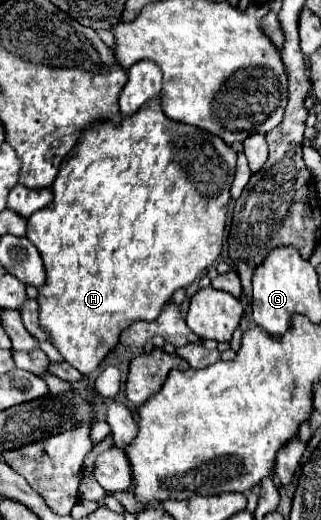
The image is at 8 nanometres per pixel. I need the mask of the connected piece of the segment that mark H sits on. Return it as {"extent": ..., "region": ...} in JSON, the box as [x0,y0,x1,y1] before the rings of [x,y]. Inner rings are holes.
{"extent":[26,97,236,375],"region":[[[160,97],[154,101],[148,101],[138,113],[134,113],[134,117],[124,117],[120,127],[106,121],[106,123],[96,123],[94,129],[86,129],[80,135],[78,143],[64,157],[60,165],[60,173],[52,185],[52,191],[54,191],[52,203],[28,217],[26,237],[40,251],[42,263],[46,269],[46,283],[42,285],[42,289],[38,289],[40,329],[46,331],[46,335],[50,337],[52,345],[60,351],[60,355],[82,375],[96,371],[96,367],[104,361],[104,357],[120,343],[120,335],[126,327],[130,327],[134,321],[154,321],[162,313],[162,307],[170,301],[170,297],[178,289],[190,287],[194,279],[218,259],[222,251],[222,241],[224,241],[224,225],[226,225],[234,169],[236,169],[236,153],[220,137],[208,131],[202,131],[198,127],[168,119],[162,113]]]}

